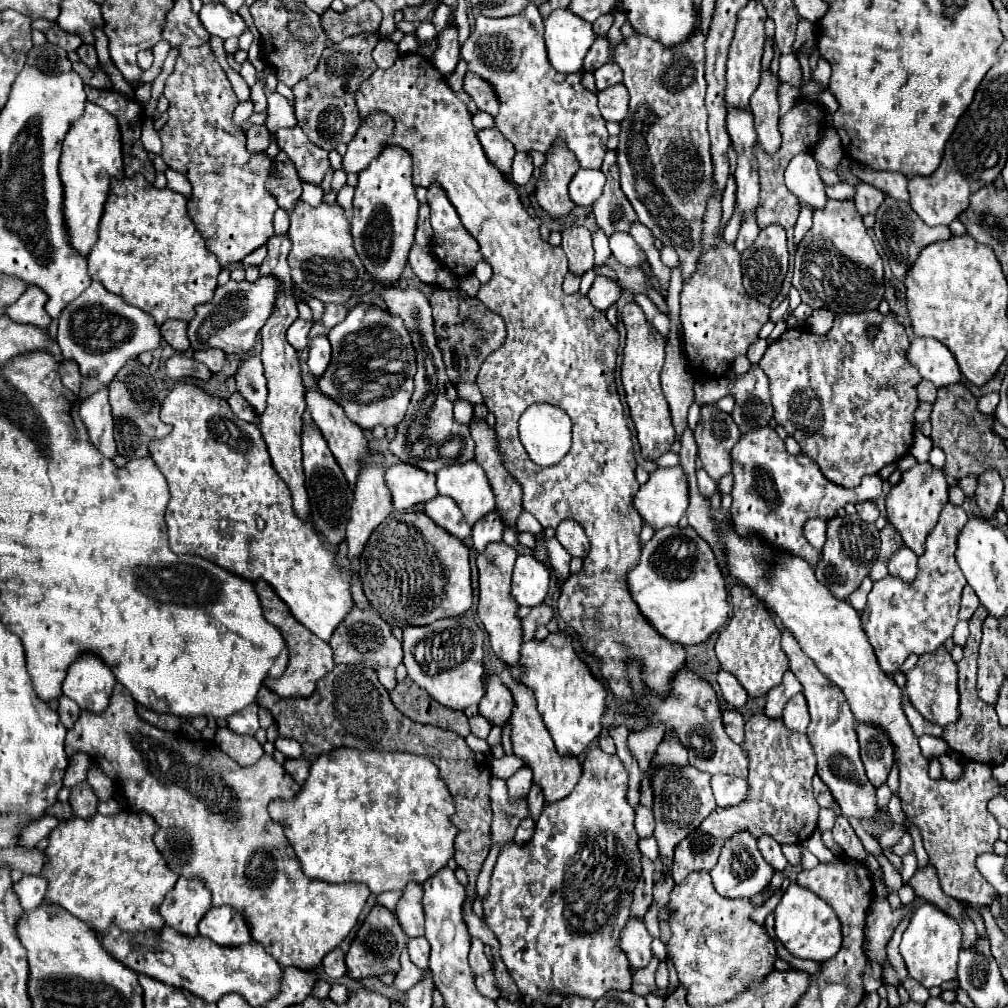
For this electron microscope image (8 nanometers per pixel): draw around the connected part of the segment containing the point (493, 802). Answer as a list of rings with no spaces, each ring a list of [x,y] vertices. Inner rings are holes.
[[[492,775],[490,781],[490,807],[492,807],[492,827],[490,827],[490,841],[492,845],[506,845],[514,839],[514,831],[524,817],[528,817],[526,799],[522,803],[510,805],[508,803],[508,787],[504,779]]]

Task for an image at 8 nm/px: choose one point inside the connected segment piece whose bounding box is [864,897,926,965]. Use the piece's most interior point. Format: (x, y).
(882, 920)

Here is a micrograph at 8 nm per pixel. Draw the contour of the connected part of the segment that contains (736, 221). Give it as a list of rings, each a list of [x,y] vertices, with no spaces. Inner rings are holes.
[[[734,207],[734,213],[732,213],[730,221],[724,227],[724,239],[726,239],[726,243],[734,243],[736,235],[738,235],[738,229],[740,229],[740,223],[742,223],[742,213]]]

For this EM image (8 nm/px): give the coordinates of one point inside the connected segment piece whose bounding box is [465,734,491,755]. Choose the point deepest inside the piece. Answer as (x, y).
(478, 745)

